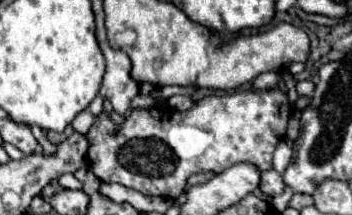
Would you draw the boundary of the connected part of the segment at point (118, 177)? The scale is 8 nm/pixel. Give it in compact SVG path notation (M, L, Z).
M234 91L224 95L206 95L194 103L188 111L168 109L162 111L158 107L152 109L132 109L124 123L116 123L108 113L100 113L96 123L90 127L86 139L90 141L88 149L88 167L102 183L120 183L124 187L132 187L150 197L170 197L176 199L184 193L188 177L196 173L222 173L236 163L256 165L258 171L272 169L272 153L276 145L286 135L286 125L292 115L292 105L284 91Z

